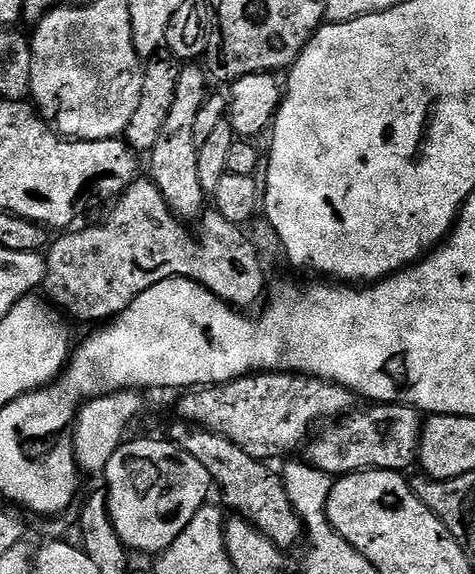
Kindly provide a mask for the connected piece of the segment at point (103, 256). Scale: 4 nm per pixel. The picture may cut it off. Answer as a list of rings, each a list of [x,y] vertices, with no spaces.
[[[149,179],[135,180],[108,209],[111,210],[100,225],[64,232],[56,236],[59,238],[56,241],[54,238],[46,250],[47,274],[43,277],[41,289],[46,300],[68,318],[99,321],[95,323],[110,322],[124,313],[133,299],[137,299],[137,295],[149,291],[149,287],[167,281],[170,277],[185,277],[196,281],[198,285],[204,285],[214,297],[219,297],[226,305],[240,311],[250,310],[250,305],[260,304],[268,288],[267,277],[263,274],[263,261],[259,258],[254,243],[243,234],[244,230],[229,223],[225,215],[214,211],[204,212],[197,225],[199,237],[194,237],[187,230],[190,228],[176,217],[175,212],[165,203],[161,191],[157,191],[157,187]]]

